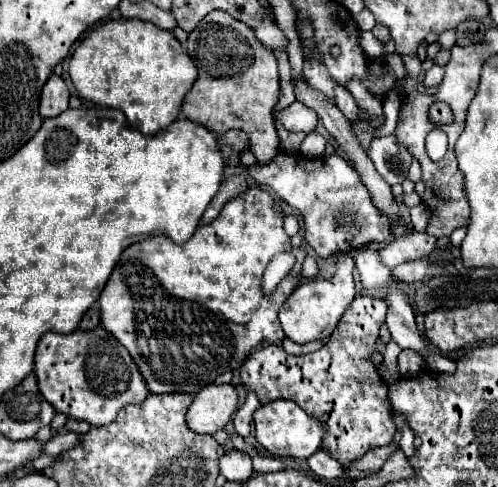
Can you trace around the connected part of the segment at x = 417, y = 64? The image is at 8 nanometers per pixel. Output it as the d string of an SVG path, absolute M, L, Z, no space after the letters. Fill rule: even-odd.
M406 54L406 56L402 56L402 60L405 63L408 75L413 77L418 77L420 75L420 72L422 70L421 61L417 56Z

